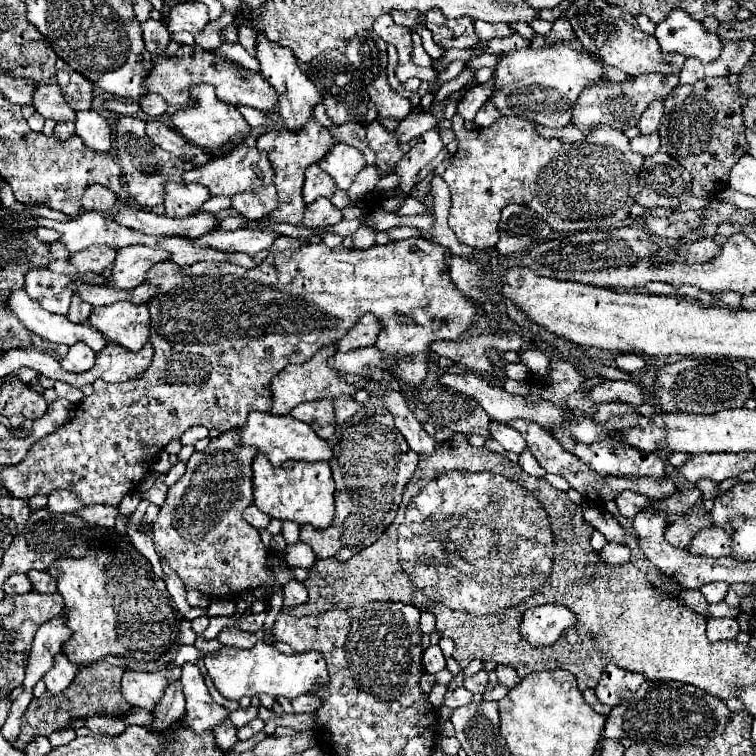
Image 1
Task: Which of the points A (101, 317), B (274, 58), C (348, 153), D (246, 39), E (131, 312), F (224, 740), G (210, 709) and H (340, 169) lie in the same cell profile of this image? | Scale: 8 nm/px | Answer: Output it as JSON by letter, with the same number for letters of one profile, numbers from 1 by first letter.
{"A":1,"B":2,"C":3,"D":4,"E":1,"F":5,"G":6,"H":3}

